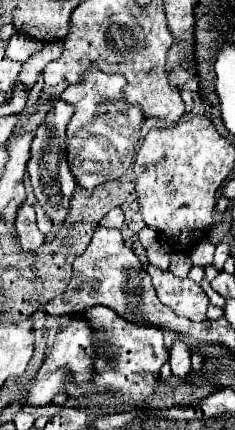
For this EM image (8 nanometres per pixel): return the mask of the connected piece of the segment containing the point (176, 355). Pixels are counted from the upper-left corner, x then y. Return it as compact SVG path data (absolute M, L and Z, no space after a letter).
M177 340L169 350L169 364L173 376L187 376L191 372L191 350L183 340Z

